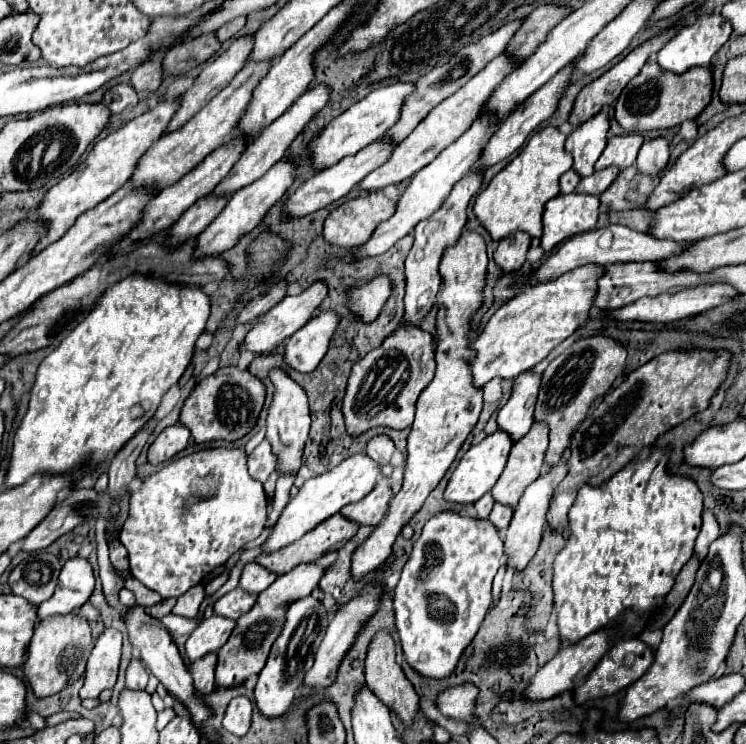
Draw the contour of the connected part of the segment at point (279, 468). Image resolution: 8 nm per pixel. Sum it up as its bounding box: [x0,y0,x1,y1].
[267,369,311,475]

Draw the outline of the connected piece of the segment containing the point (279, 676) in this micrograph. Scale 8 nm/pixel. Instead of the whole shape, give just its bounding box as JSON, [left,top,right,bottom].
[255,595,329,719]

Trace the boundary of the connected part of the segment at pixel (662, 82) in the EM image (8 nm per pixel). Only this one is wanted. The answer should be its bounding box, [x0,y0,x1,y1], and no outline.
[615,61,713,131]

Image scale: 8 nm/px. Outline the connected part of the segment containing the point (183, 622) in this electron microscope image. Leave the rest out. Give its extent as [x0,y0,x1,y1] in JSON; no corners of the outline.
[161,613,197,637]

